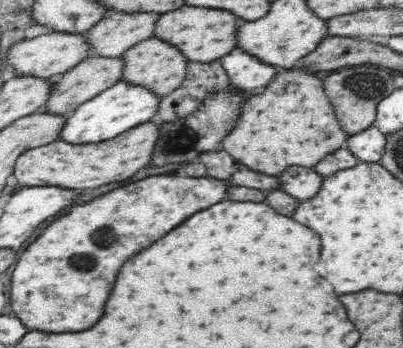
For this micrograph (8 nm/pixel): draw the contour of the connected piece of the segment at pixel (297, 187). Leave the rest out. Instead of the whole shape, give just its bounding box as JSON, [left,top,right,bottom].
[281,167,323,199]

